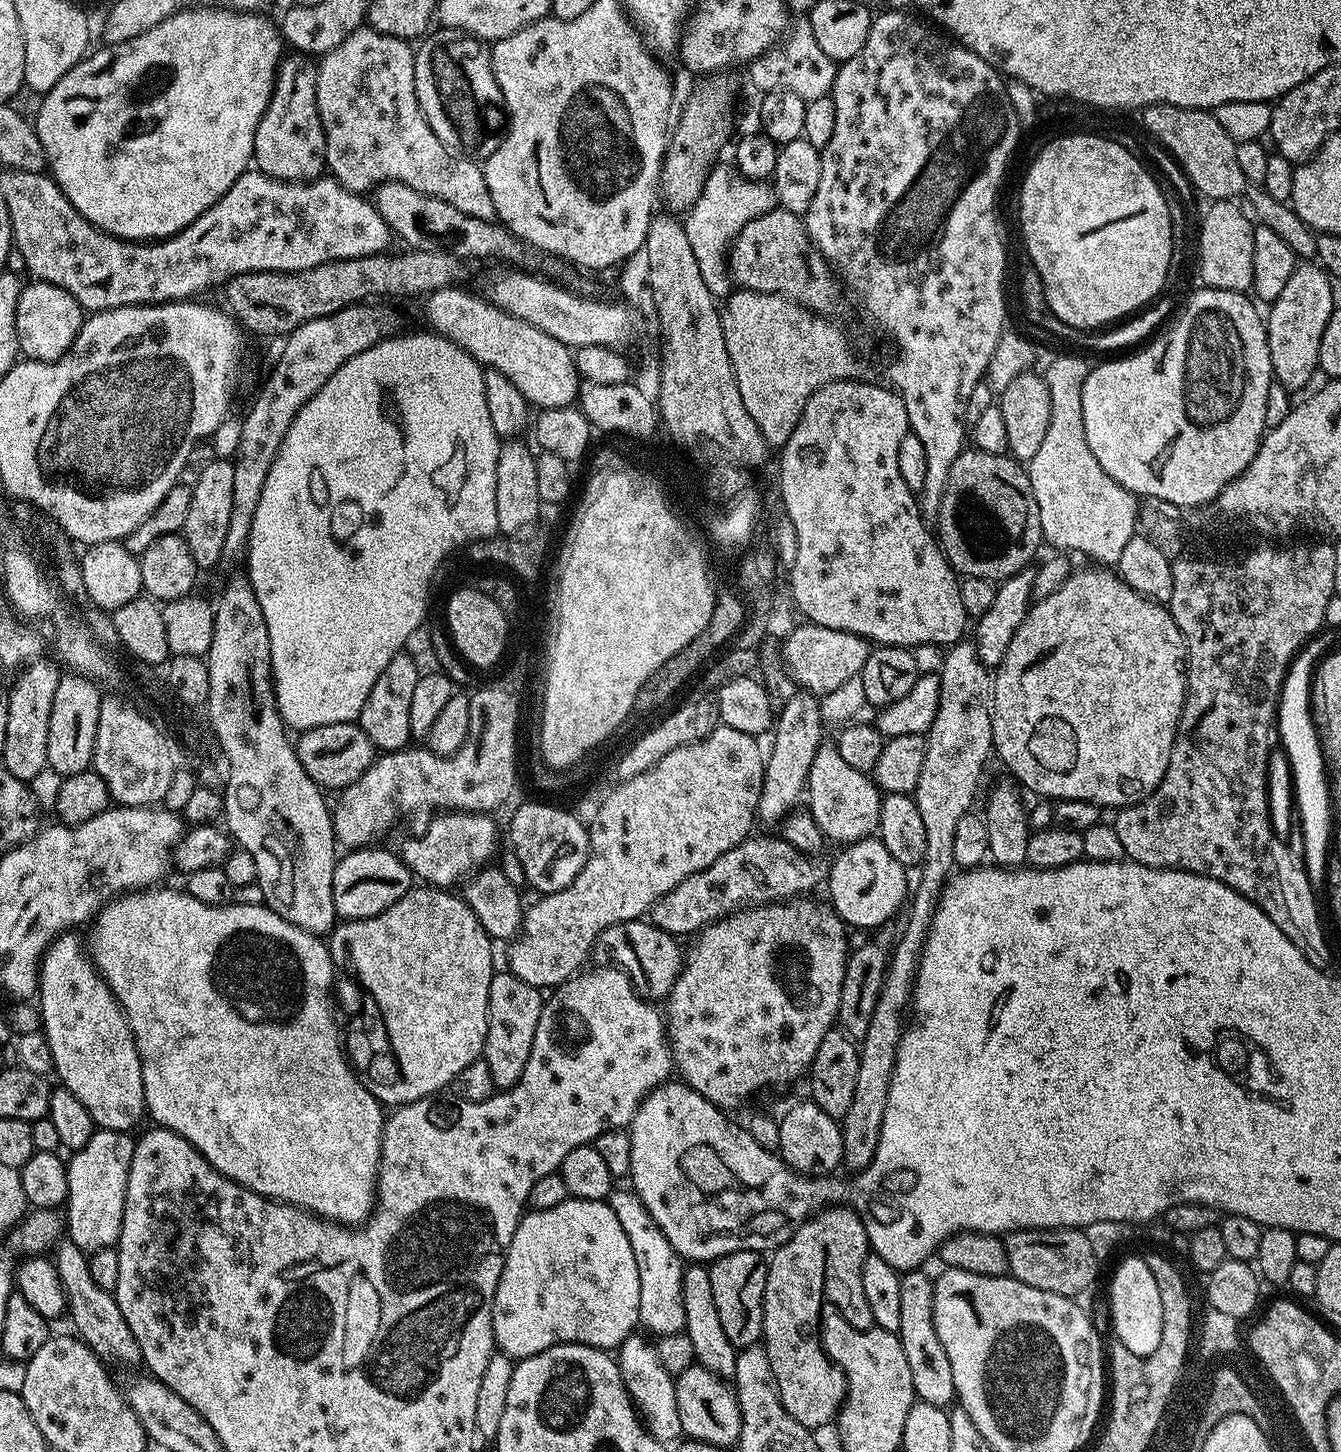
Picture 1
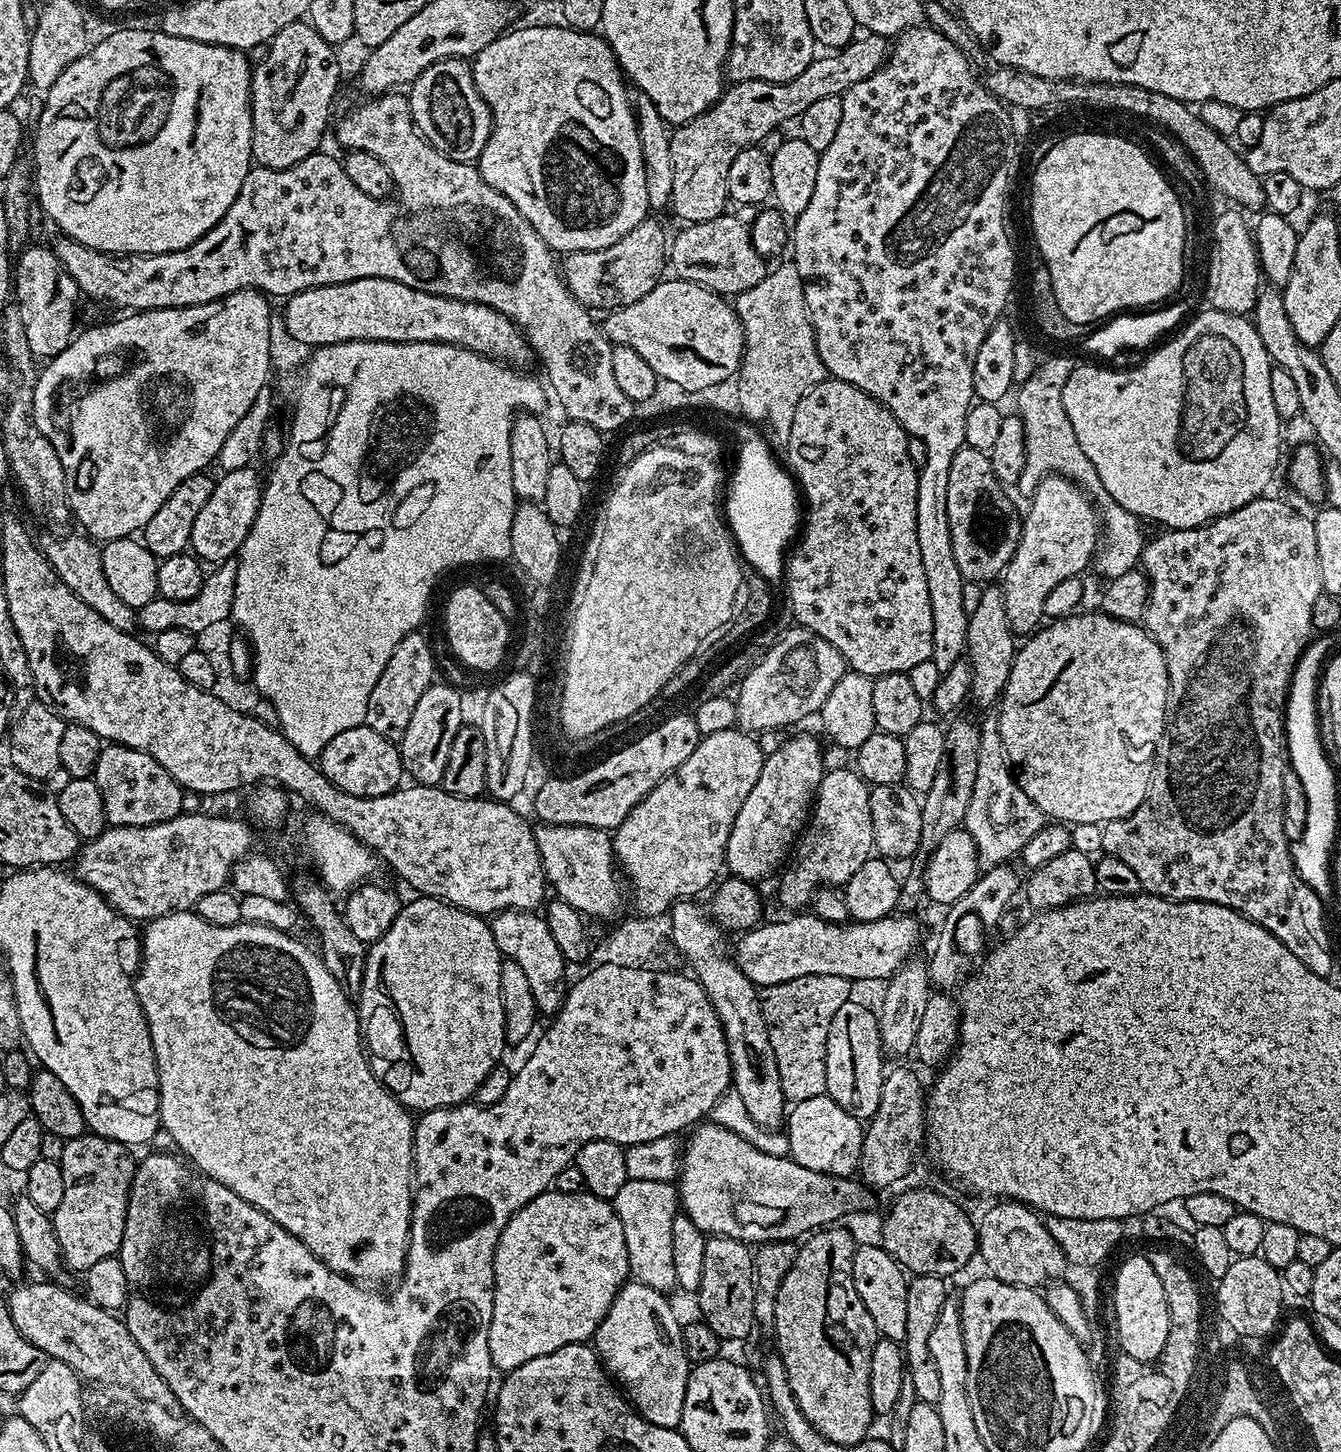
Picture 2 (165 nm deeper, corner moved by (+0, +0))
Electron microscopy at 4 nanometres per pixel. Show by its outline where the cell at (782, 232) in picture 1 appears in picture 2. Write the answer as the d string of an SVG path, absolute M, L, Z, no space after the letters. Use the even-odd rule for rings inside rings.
M725 214L709 222L685 225L676 238L671 239L668 260L679 279L700 284L712 292L728 298L752 289L767 276L765 257L752 247L751 229L738 218Z

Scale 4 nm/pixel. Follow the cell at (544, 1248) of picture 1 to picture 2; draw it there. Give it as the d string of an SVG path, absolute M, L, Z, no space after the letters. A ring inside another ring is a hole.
M555 1190L543 1192L538 1198L522 1206L522 1210L518 1210L510 1218L506 1230L502 1230L502 1238L494 1254L494 1310L488 1331L493 1369L500 1371L501 1368L501 1373L507 1374L513 1372L518 1366L530 1362L530 1358L542 1358L542 1354L550 1354L567 1344L583 1344L591 1341L596 1335L596 1328L602 1322L602 1318L606 1318L614 1298L620 1293L620 1289L629 1283L629 1280L626 1234L622 1234L622 1222L611 1203L597 1196L591 1196L587 1190L578 1194L562 1194Z

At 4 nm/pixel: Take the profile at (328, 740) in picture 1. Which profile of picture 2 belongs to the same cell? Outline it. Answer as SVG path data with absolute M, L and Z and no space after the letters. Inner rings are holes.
M364 724L342 730L342 734L330 738L330 742L326 742L320 751L318 767L330 782L334 782L334 786L346 790L346 794L359 796L381 796L395 792L401 787L403 780L400 779L406 776L399 747Z

